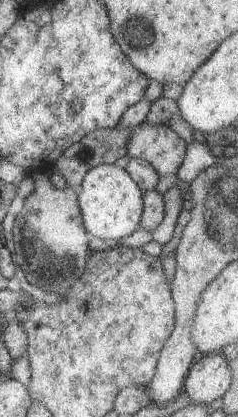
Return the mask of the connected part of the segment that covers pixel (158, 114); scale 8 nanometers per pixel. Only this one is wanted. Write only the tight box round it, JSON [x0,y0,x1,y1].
[146,95,194,144]

